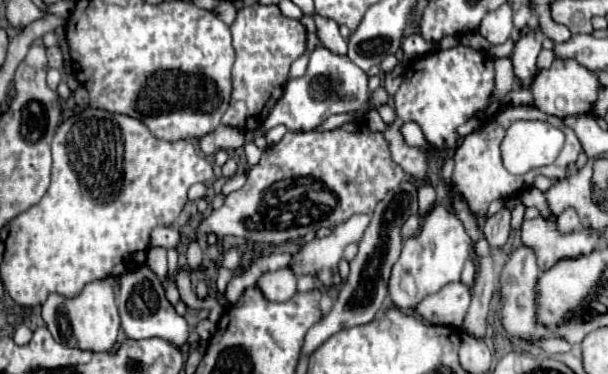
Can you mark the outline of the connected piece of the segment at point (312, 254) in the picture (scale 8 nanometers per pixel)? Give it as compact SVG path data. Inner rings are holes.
M354 215L346 223L334 227L334 231L328 237L316 237L310 243L304 243L300 251L292 255L292 263L288 265L288 269L292 269L296 277L312 275L320 279L320 283L326 289L330 289L332 275L338 271L338 263L344 255L346 245L358 243L368 223L368 215Z

